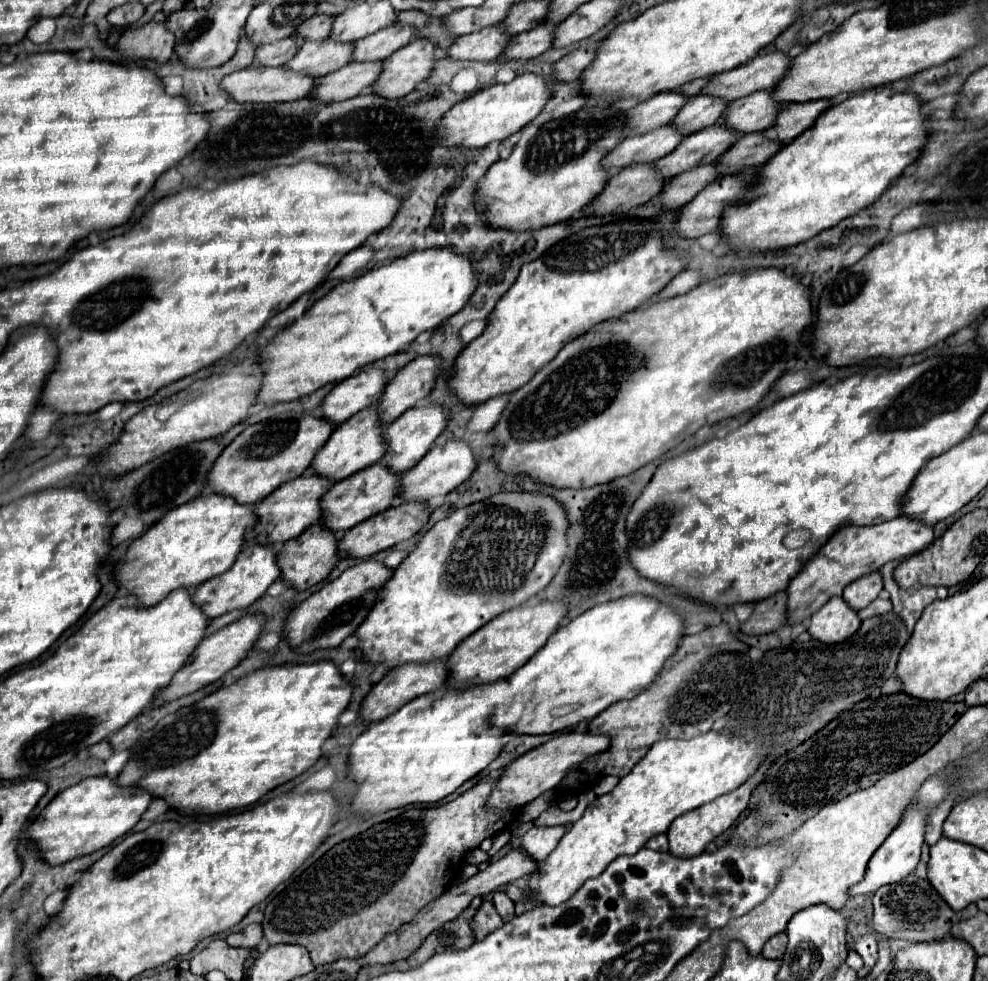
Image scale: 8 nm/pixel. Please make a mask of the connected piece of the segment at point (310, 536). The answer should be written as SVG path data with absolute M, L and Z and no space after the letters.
M317 522L315 526L309 526L301 536L285 542L285 546L281 548L281 556L279 556L281 578L291 582L297 590L305 590L321 580L325 580L329 576L329 572L341 560L341 554L339 554L341 536L343 536L343 532L333 532L325 524Z

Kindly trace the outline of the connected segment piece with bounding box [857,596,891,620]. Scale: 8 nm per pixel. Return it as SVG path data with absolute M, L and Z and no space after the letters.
M881 596L881 598L875 598L867 608L859 610L859 612L857 612L857 616L859 616L861 620L867 620L867 618L881 616L881 614L887 614L887 612L891 612L891 600Z

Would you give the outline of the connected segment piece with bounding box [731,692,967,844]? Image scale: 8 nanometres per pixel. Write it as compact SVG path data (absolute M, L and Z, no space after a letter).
M897 692L855 704L837 714L823 730L791 748L769 766L765 780L751 794L751 800L761 802L753 804L749 816L737 824L731 842L767 844L787 836L823 806L861 788L869 788L885 774L913 762L927 752L965 710L967 706L963 702L925 702Z

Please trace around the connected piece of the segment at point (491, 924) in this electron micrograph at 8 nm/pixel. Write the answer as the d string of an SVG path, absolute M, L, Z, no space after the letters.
M485 900L485 902L481 904L481 908L477 910L471 926L473 926L475 938L477 938L477 940L483 940L485 936L489 936L489 934L495 932L497 928L501 928L501 926L503 926L503 920L501 920L501 916L497 914L495 906Z

